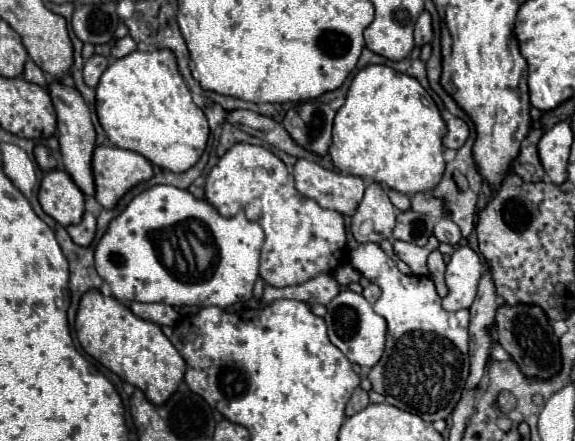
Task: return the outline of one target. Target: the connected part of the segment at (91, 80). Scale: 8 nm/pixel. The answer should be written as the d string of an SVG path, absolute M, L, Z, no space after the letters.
M92 55L86 65L84 65L84 81L88 87L96 87L98 85L98 79L100 75L104 73L104 69L108 67L108 59L102 57L102 55Z

